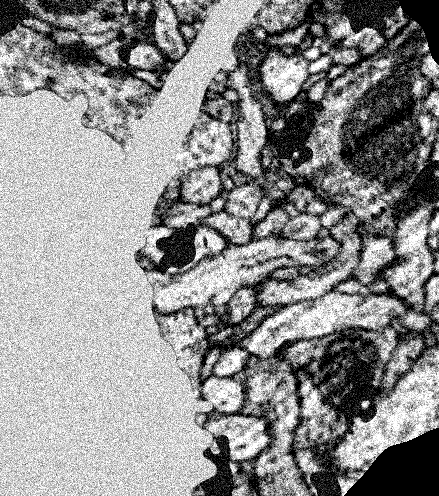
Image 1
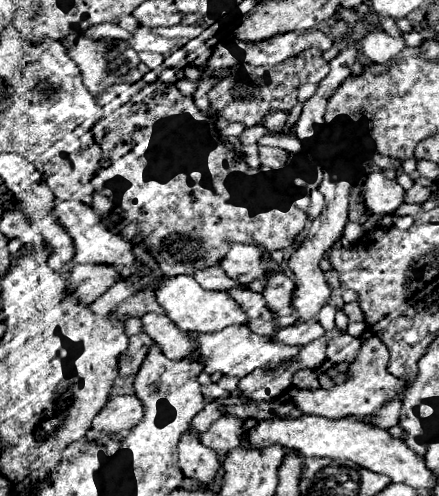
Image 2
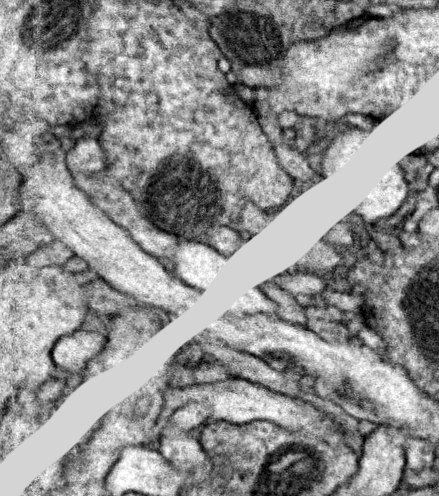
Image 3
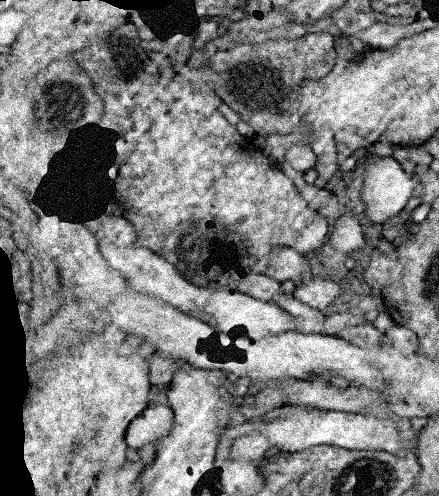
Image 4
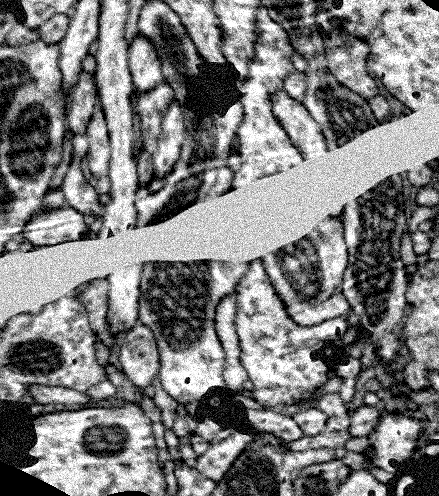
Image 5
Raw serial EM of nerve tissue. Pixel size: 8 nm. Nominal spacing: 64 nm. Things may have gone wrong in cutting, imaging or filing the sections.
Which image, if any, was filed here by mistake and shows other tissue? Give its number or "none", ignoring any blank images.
5

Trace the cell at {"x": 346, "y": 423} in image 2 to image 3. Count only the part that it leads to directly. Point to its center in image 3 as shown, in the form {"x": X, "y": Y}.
{"x": 239, "y": 402}

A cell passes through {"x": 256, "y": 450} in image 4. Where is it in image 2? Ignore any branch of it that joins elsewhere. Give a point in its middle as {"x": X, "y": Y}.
{"x": 225, "y": 435}

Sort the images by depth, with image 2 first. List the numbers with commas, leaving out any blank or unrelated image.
2, 1, 4, 3

